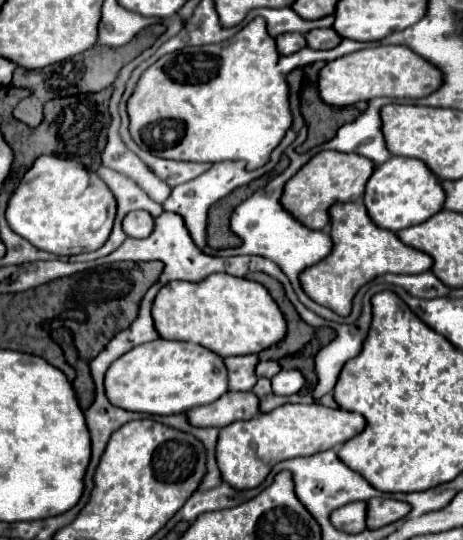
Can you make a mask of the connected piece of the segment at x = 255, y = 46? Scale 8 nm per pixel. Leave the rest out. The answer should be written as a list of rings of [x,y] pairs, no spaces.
[[[254,18],[226,42],[210,46],[186,46],[178,52],[162,56],[150,68],[144,70],[128,100],[132,140],[140,148],[166,160],[244,160],[248,170],[264,166],[270,158],[270,152],[280,144],[286,130],[292,126],[288,84],[276,66],[278,58],[280,56],[274,38],[268,36],[264,18]]]

